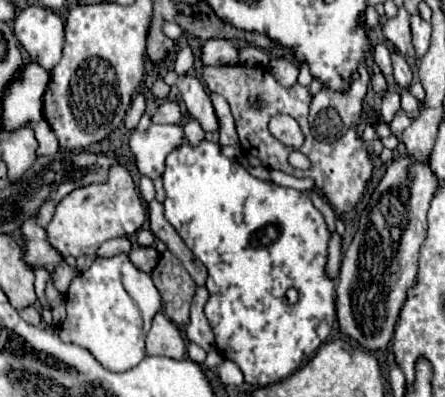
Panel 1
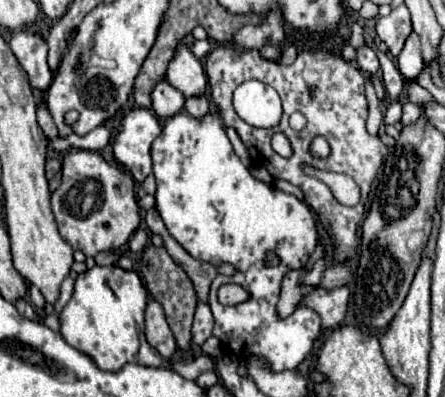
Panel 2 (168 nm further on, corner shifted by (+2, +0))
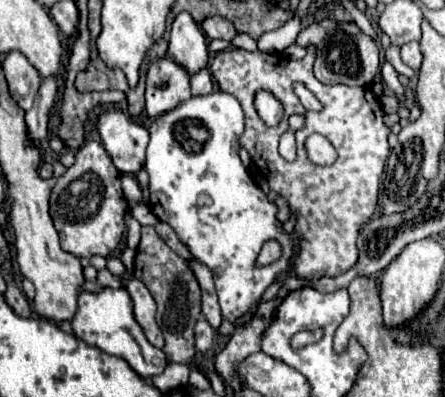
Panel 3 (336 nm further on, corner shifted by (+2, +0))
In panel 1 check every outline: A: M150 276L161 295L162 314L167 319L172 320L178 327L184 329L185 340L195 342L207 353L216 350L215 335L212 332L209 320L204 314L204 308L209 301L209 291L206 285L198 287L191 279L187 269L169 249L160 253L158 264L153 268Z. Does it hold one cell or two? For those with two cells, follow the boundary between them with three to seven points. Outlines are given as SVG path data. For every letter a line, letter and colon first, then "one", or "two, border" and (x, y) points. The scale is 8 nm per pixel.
A: two, border (198, 287), (189, 306), (189, 321), (184, 329)

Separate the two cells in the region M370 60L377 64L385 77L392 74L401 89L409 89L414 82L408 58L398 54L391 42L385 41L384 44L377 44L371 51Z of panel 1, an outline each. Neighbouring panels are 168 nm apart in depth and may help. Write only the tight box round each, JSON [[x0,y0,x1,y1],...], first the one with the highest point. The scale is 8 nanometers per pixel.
[[384,41,414,89],[370,44,392,76]]

